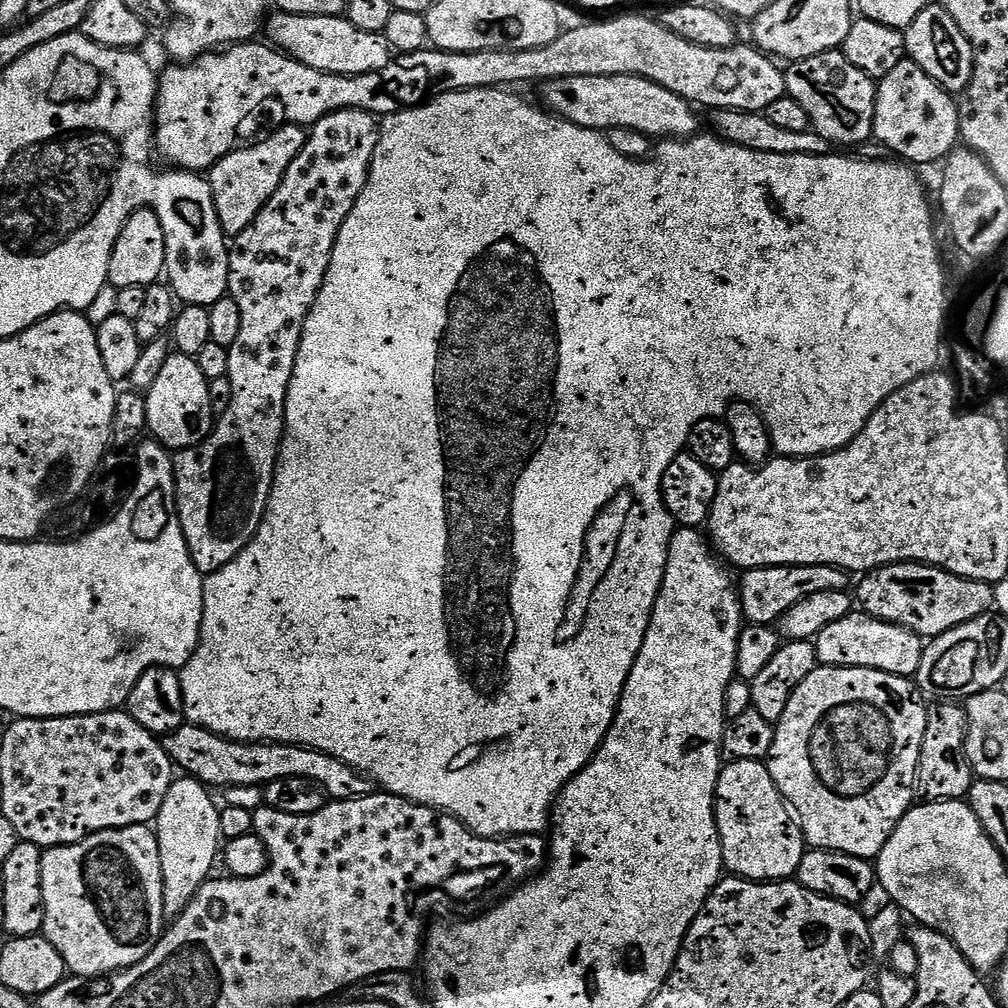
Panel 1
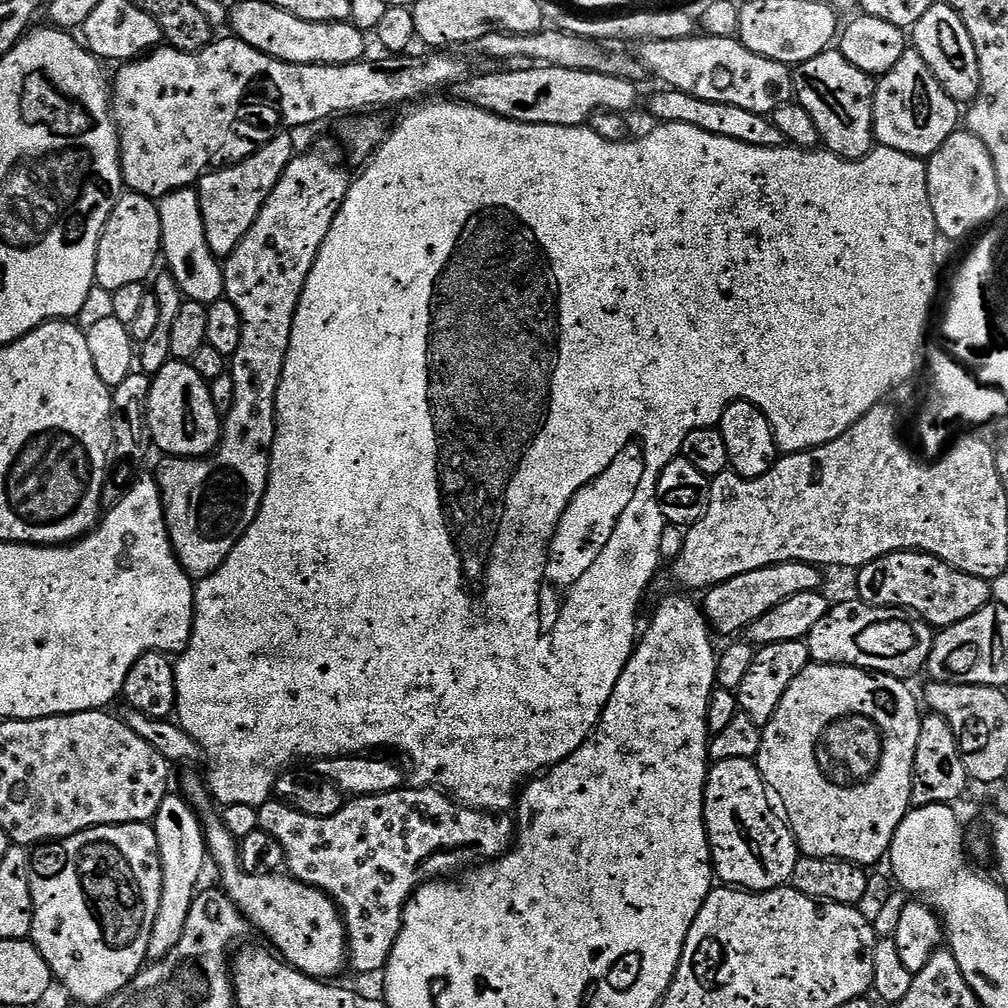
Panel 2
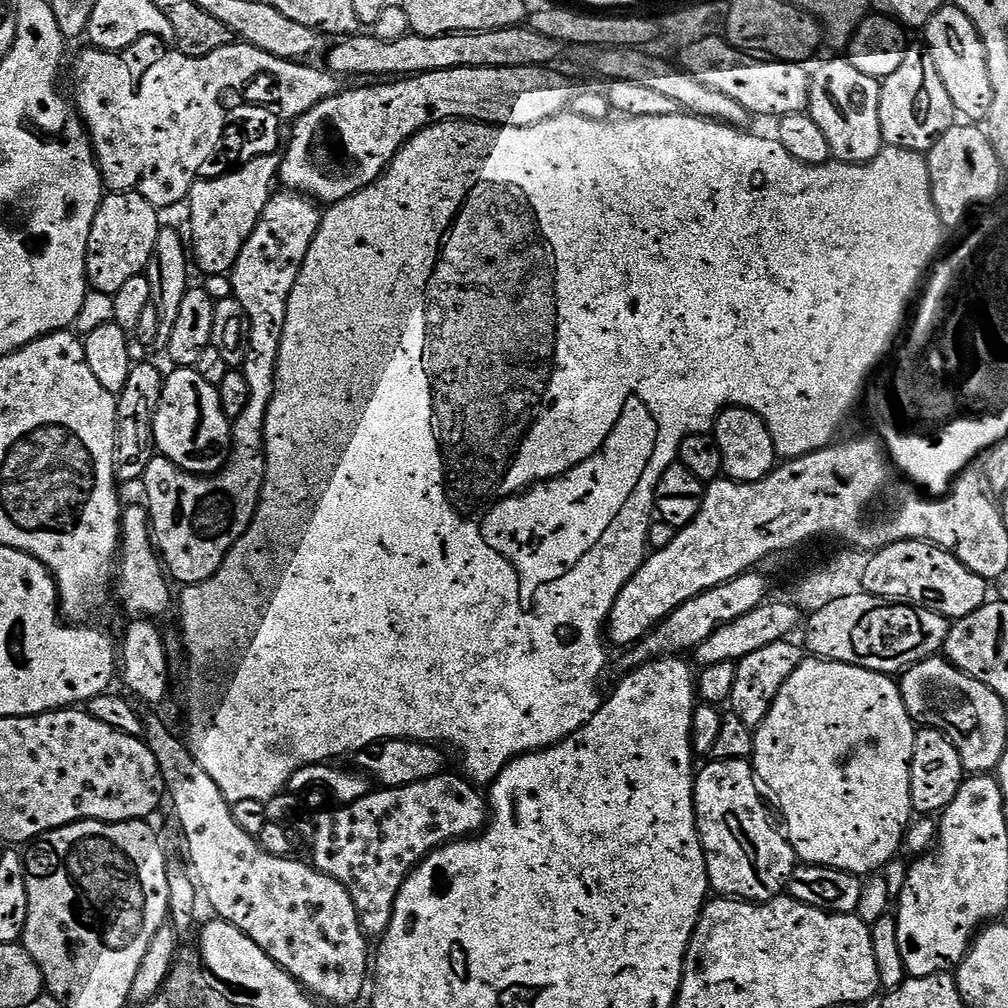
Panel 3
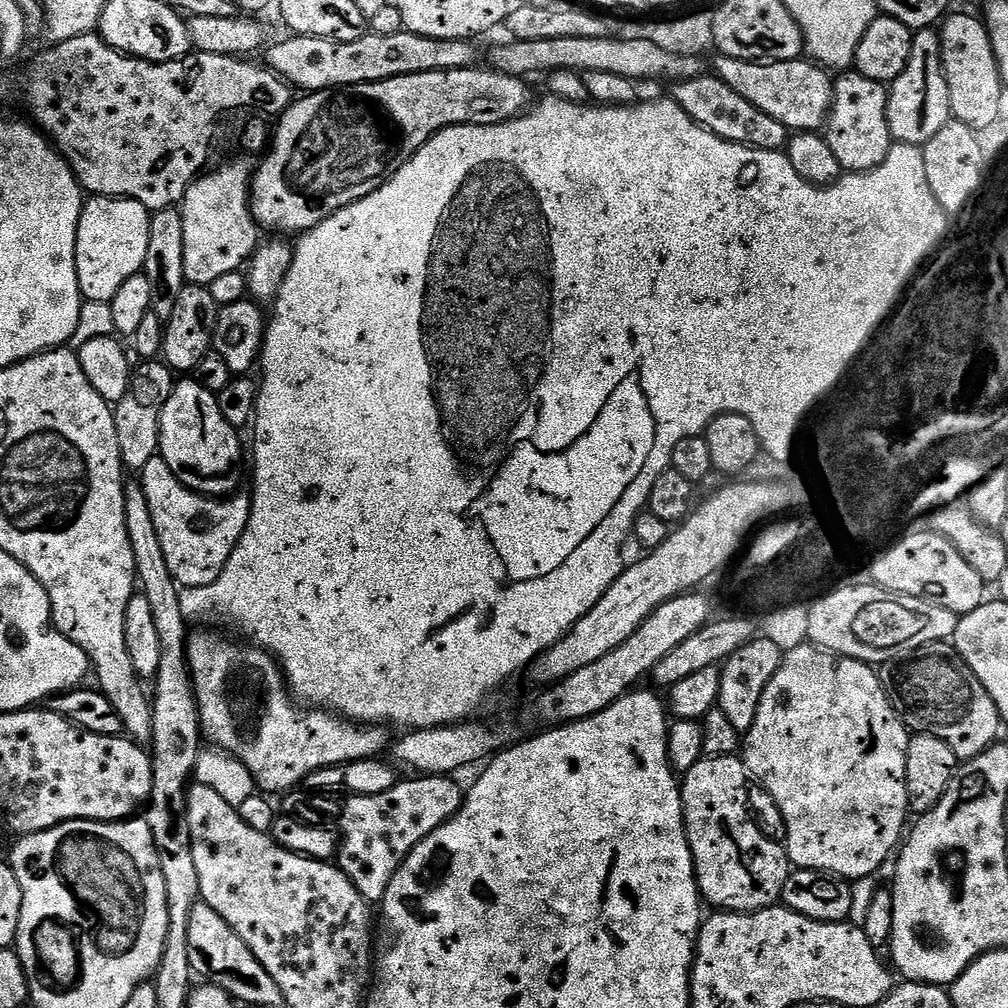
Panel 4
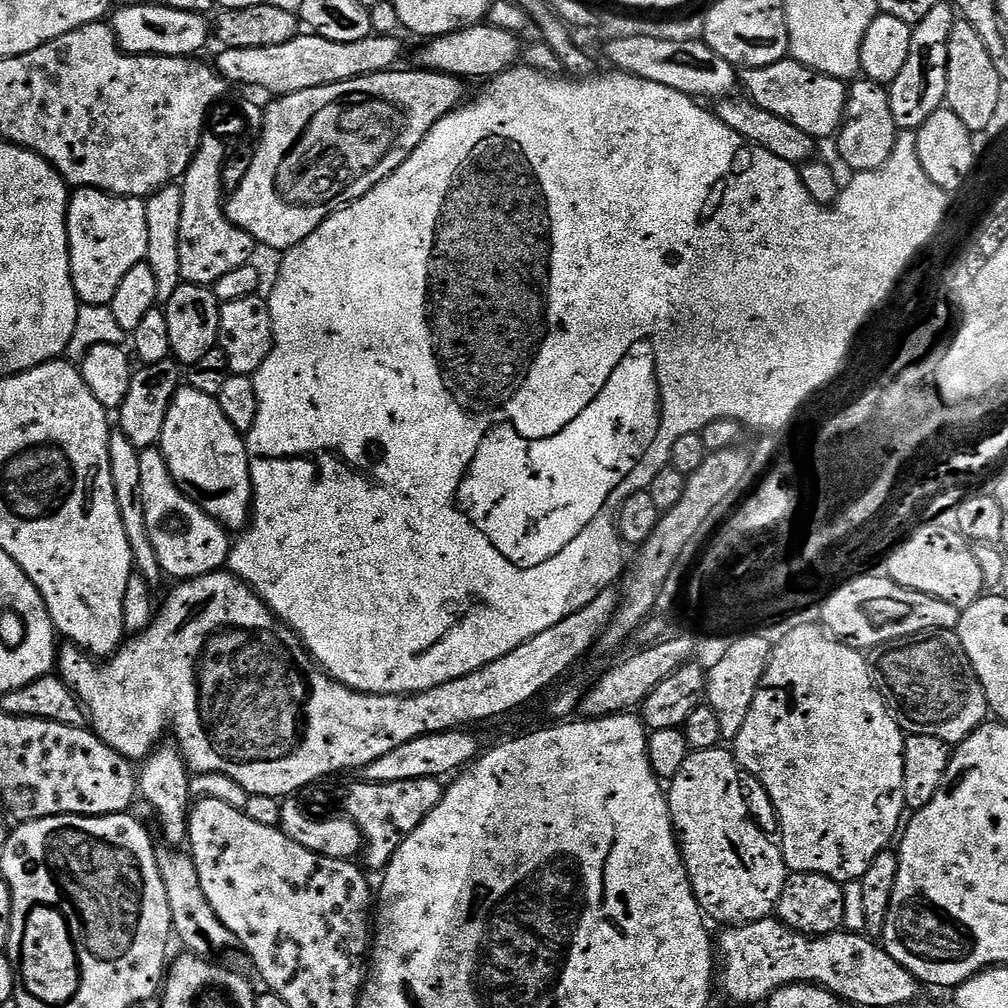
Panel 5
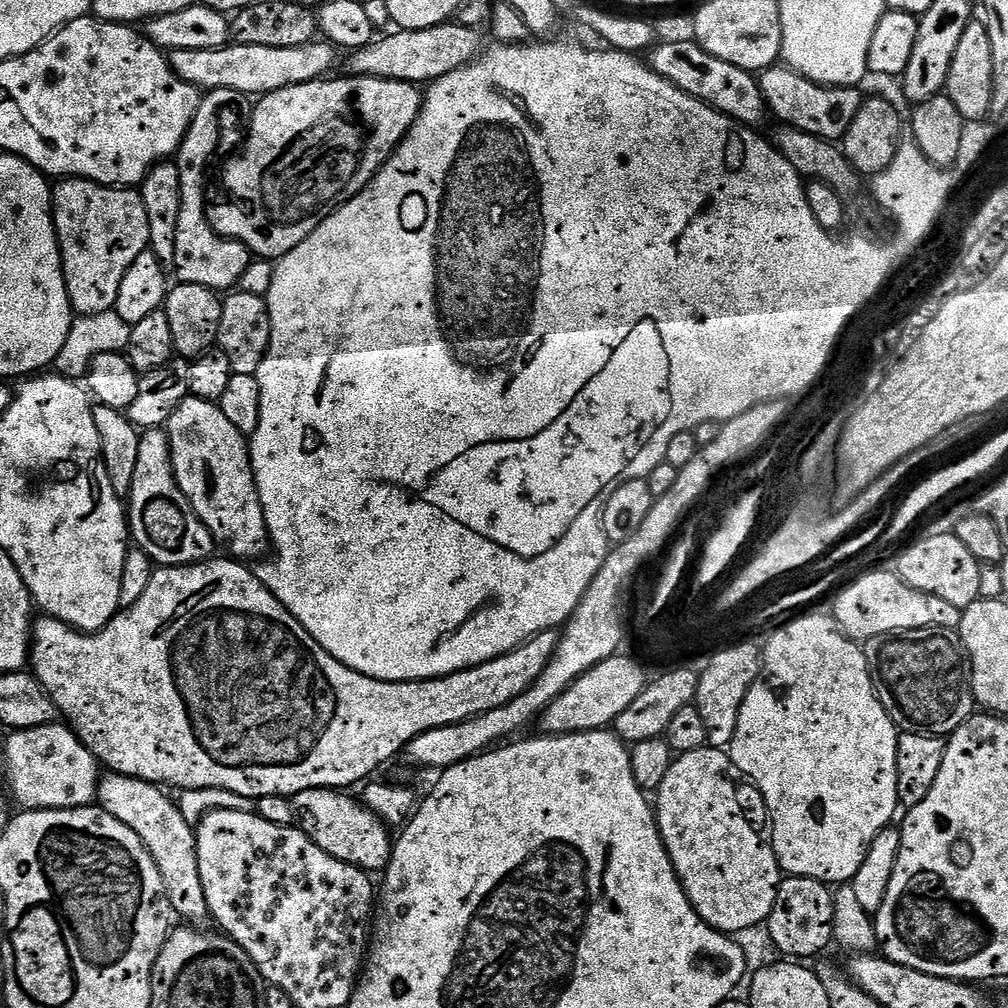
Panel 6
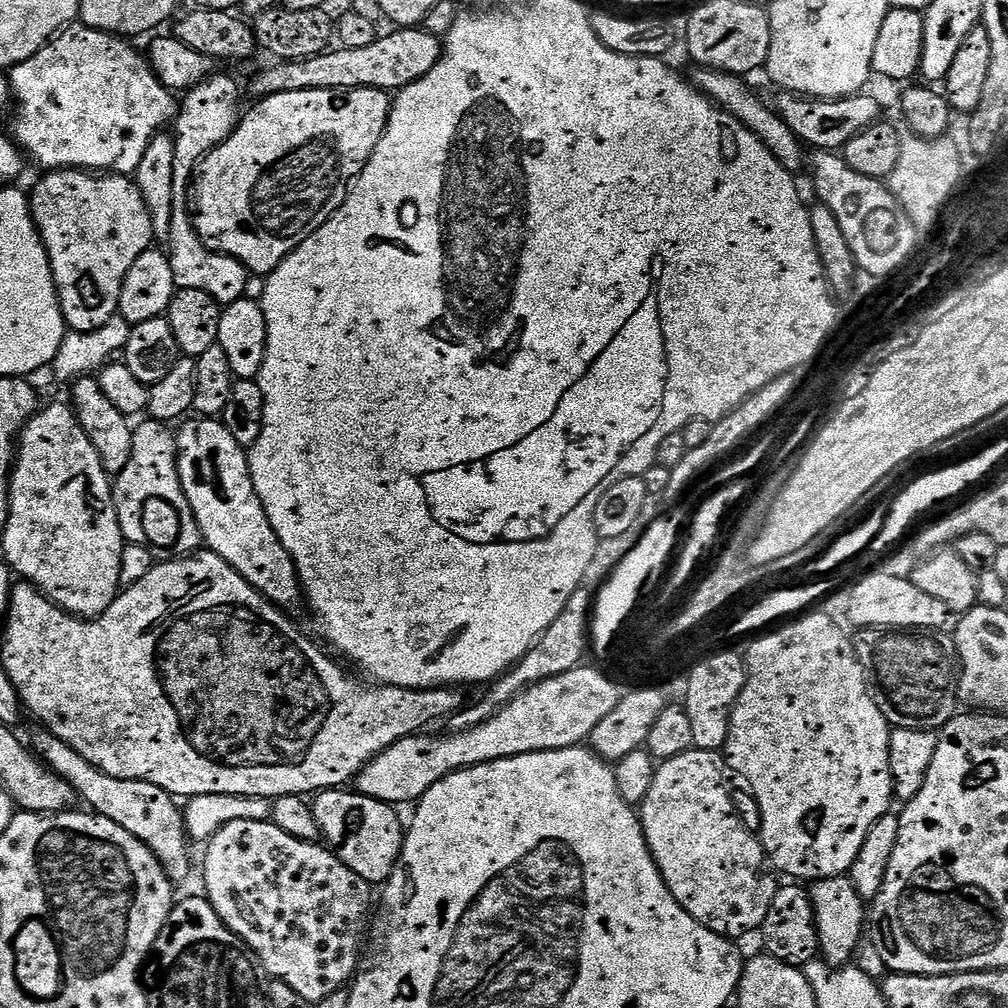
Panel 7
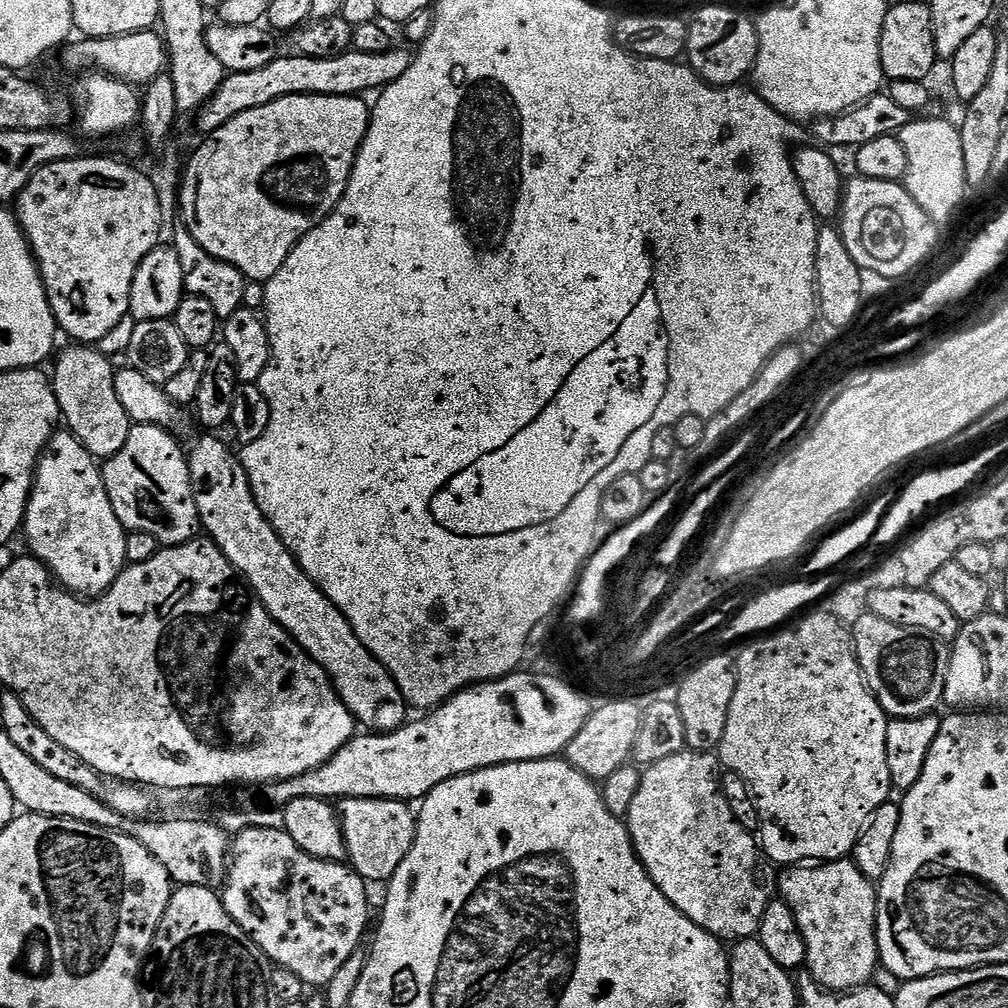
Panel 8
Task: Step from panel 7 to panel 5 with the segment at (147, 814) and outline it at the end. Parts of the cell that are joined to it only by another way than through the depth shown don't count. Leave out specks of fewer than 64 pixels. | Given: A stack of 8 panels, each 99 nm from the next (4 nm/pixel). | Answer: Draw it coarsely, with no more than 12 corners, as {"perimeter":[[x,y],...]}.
{"perimeter":[[157,851],[175,939],[203,960],[246,956],[202,894],[191,855]]}

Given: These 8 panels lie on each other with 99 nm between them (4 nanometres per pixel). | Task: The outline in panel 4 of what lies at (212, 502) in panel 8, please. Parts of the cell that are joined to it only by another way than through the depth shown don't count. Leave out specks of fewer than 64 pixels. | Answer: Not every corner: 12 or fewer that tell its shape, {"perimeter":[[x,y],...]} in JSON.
{"perimeter":[[195,378],[162,410],[159,456],[190,490],[227,498],[241,433]]}

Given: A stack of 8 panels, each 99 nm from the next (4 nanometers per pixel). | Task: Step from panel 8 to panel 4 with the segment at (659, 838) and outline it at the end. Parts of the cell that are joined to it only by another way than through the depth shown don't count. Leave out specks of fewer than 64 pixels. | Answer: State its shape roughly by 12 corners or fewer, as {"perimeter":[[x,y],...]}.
{"perimeter":[[743,759],[683,773],[701,897],[757,912],[780,900],[785,845],[748,820]]}

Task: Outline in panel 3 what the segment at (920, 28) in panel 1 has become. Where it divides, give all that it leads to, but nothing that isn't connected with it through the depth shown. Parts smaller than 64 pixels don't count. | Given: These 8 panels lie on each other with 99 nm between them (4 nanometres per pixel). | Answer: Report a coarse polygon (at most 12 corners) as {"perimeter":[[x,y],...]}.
{"perimeter":[[948,2],[923,43],[957,113],[987,121],[994,89],[978,30]]}

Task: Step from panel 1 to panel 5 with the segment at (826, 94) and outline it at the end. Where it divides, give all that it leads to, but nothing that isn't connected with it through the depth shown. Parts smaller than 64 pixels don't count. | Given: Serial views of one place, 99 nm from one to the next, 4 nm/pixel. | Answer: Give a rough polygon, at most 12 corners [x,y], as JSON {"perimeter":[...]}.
{"perimeter":[[867,78],[848,89],[834,143],[853,173],[879,170],[898,129],[889,89]]}

